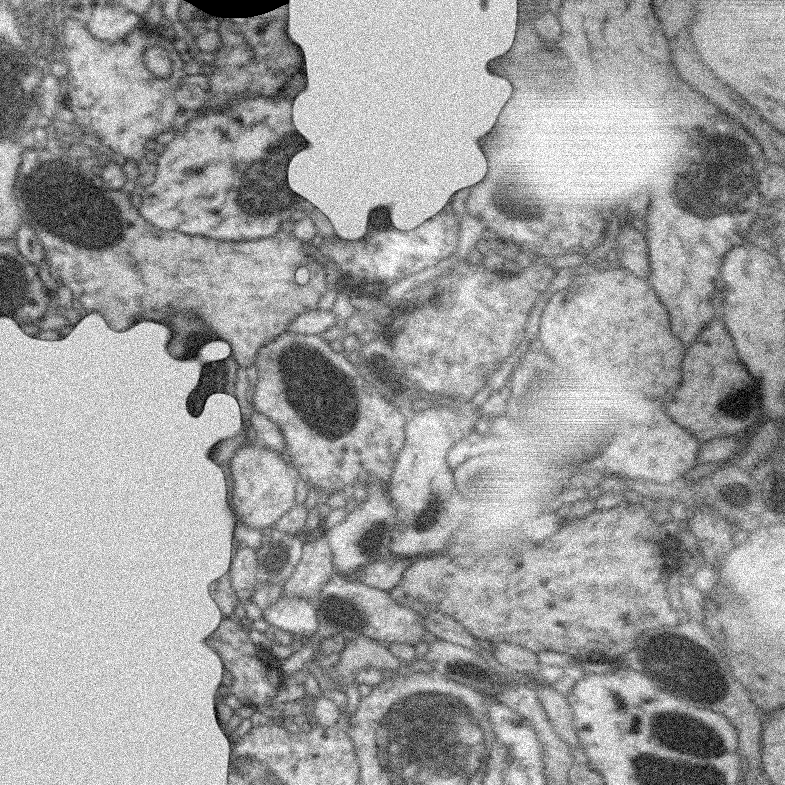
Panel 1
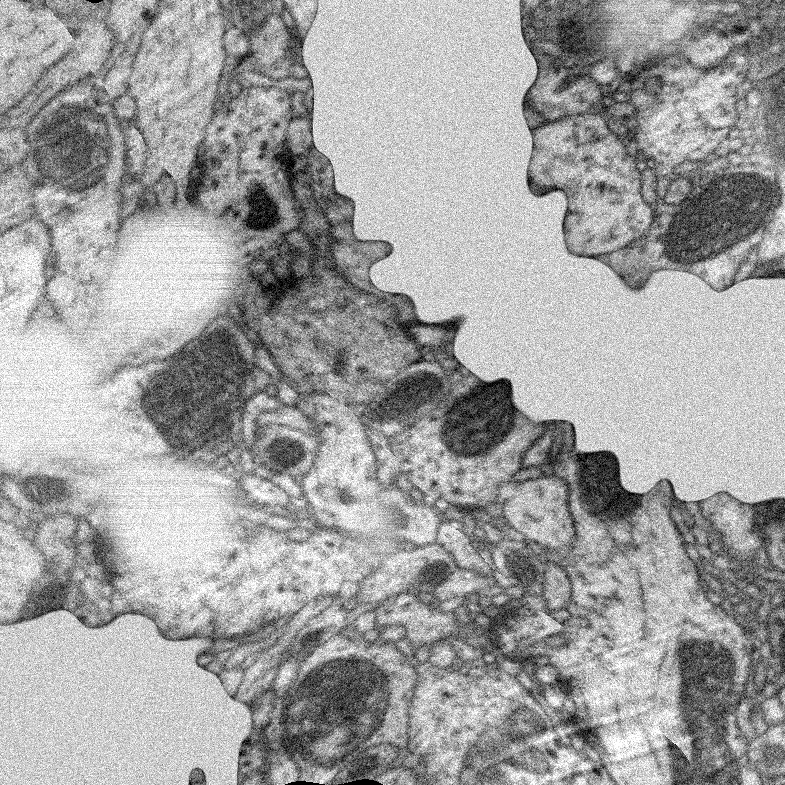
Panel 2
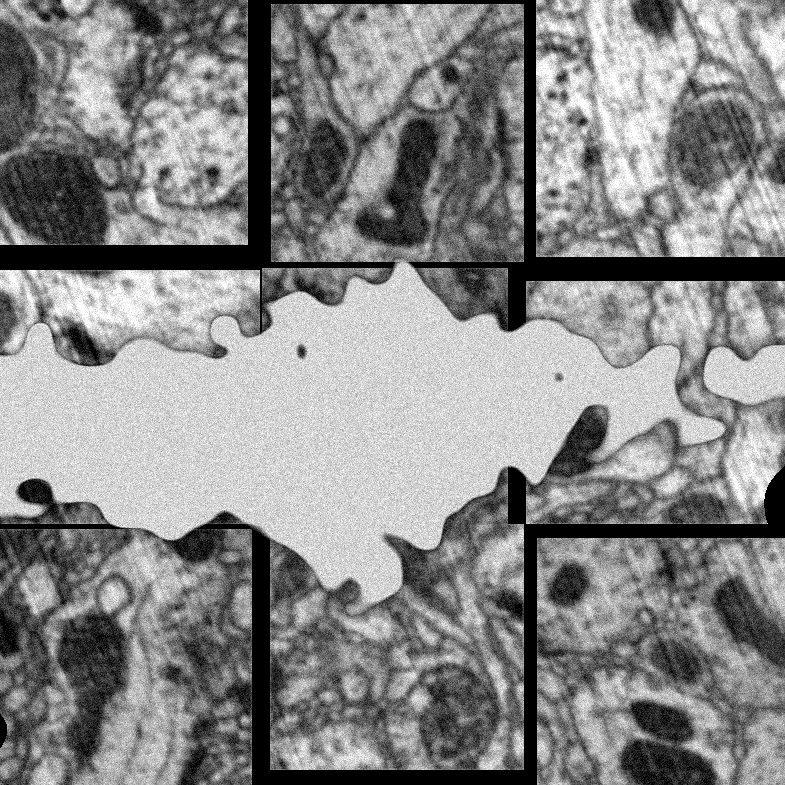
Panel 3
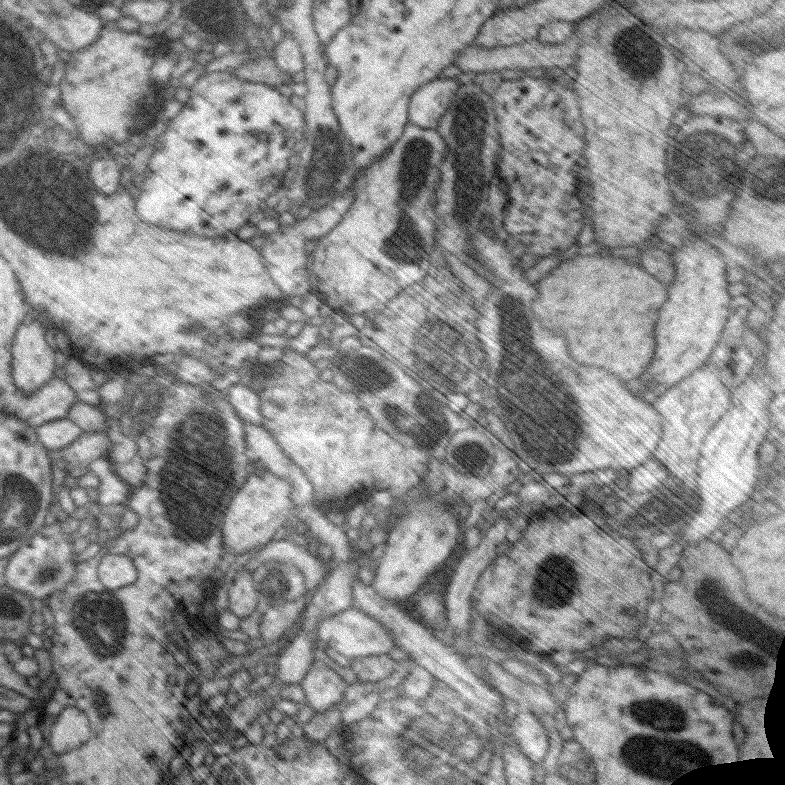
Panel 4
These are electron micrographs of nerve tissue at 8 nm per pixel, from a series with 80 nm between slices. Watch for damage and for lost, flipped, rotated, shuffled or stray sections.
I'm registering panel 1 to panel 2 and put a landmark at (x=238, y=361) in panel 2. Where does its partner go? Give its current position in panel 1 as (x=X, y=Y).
(x=518, y=388)

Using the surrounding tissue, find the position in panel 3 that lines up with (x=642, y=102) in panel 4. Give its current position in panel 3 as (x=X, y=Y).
(x=658, y=73)

